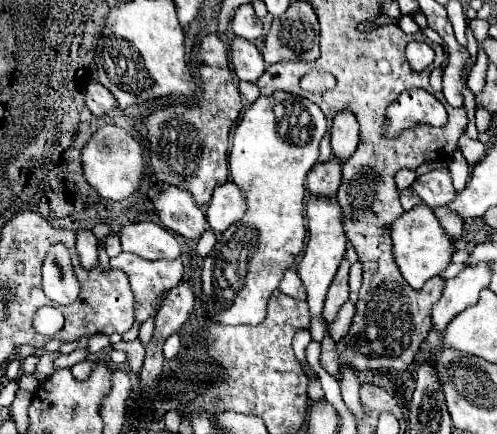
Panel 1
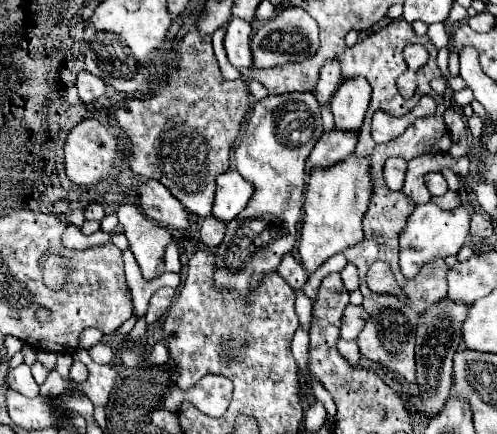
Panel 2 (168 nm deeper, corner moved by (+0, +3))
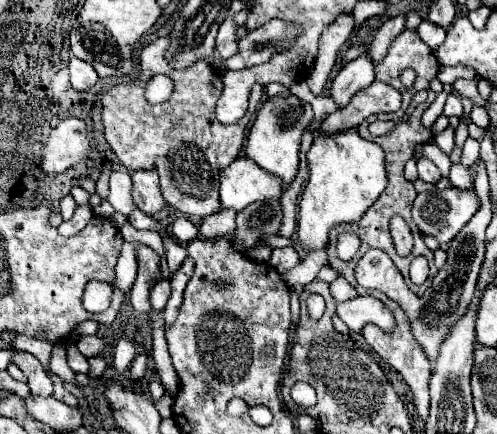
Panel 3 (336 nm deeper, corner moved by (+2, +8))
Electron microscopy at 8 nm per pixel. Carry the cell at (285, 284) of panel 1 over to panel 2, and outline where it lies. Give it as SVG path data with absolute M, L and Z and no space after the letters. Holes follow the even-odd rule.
M292 253L284 255L282 265L278 267L278 273L282 275L282 279L284 279L294 291L302 291L304 285L306 285L306 281L308 281L308 273L306 273L306 269L294 259Z

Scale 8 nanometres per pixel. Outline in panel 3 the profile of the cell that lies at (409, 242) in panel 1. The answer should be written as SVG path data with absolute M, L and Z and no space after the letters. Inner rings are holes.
M450 186L446 190L434 190L434 192L418 194L414 204L412 204L412 218L418 224L422 234L436 236L436 240L440 244L448 244L468 224L468 220L476 214L478 208L480 208L480 200L478 200L476 192Z

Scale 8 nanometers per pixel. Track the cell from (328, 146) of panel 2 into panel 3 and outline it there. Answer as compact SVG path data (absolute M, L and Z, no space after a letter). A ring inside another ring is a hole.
M374 80L368 88L356 92L356 96L348 102L348 106L336 110L334 114L330 114L322 126L320 132L338 132L344 128L356 128L358 124L362 124L370 114L378 114L378 112L396 112L402 104L402 94L398 90L394 90L392 86Z

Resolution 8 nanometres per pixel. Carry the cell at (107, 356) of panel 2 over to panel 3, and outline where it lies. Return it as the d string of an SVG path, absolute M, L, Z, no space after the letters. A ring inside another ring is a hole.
M80 336L80 340L74 342L74 346L88 358L88 356L96 356L104 352L104 340L98 336Z

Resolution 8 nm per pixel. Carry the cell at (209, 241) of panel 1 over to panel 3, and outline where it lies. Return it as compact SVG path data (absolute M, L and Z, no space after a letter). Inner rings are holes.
M220 210L212 216L206 216L200 226L200 234L204 238L216 238L216 236L230 236L236 228L236 210Z

